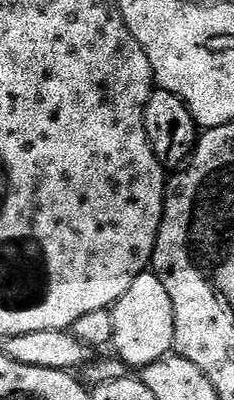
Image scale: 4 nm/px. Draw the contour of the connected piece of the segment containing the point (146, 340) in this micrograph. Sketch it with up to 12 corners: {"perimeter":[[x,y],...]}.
{"perimeter":[[153,271],[112,306],[112,349],[142,370],[171,356],[172,298]]}

